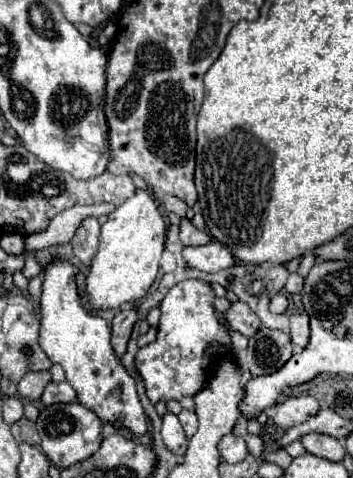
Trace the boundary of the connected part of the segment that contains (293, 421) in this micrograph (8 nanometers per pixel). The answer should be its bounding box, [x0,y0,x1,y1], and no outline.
[274,394,320,428]

